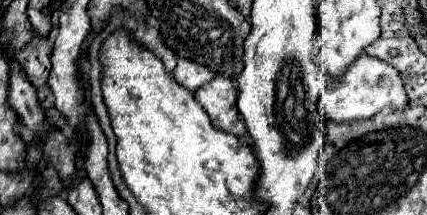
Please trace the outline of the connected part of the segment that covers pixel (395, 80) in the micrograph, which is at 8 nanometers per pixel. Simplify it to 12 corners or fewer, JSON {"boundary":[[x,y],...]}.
{"boundary":[[361,52],[317,100],[327,120],[407,102],[397,68]]}

